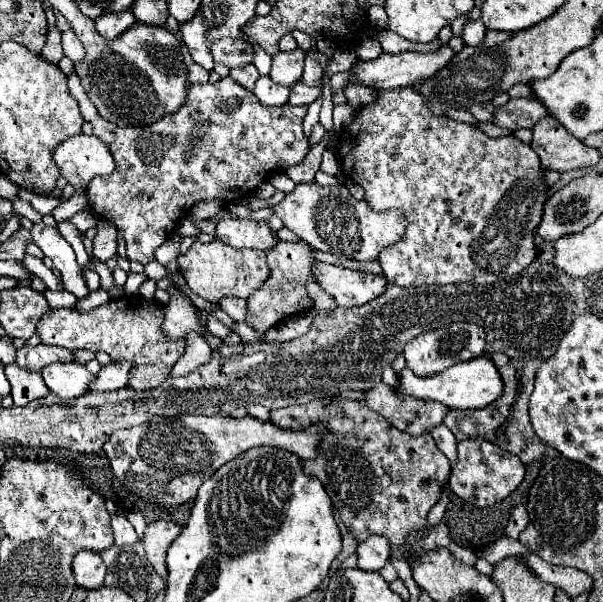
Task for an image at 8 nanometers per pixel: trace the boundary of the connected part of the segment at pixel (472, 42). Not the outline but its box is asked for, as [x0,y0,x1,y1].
[462,20,486,46]

